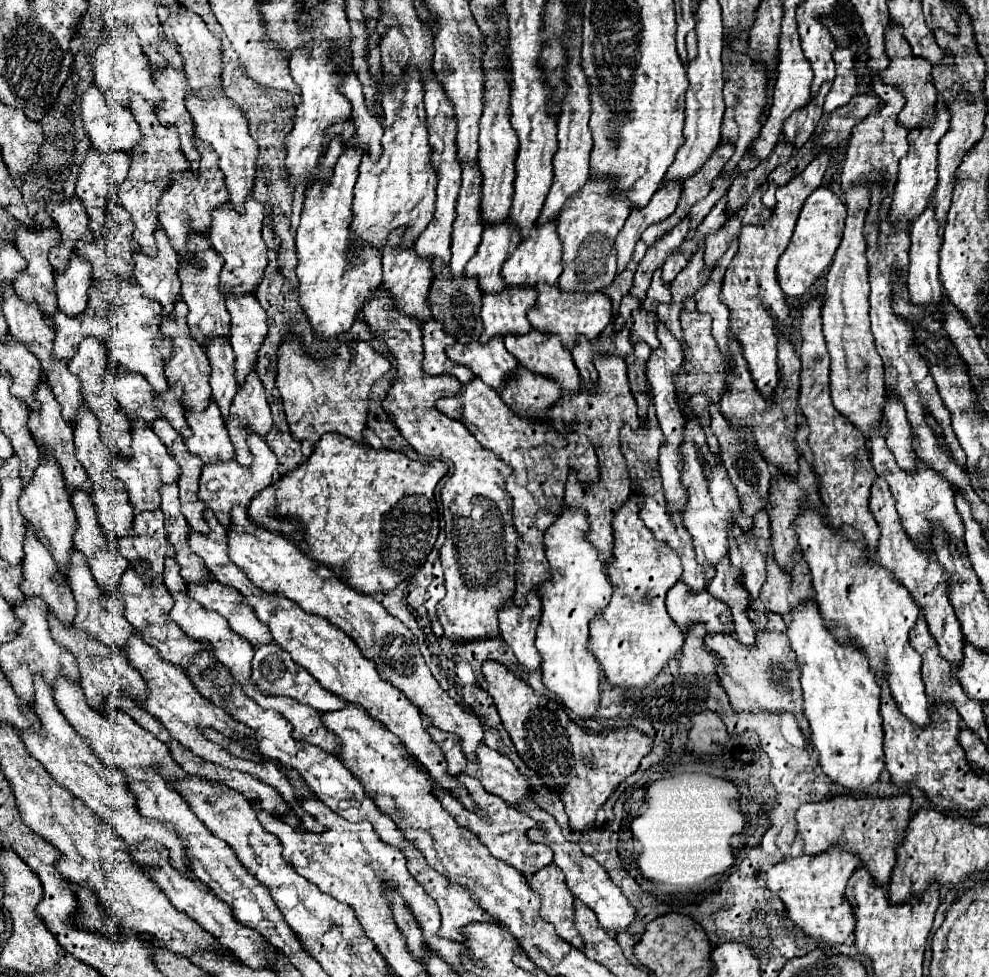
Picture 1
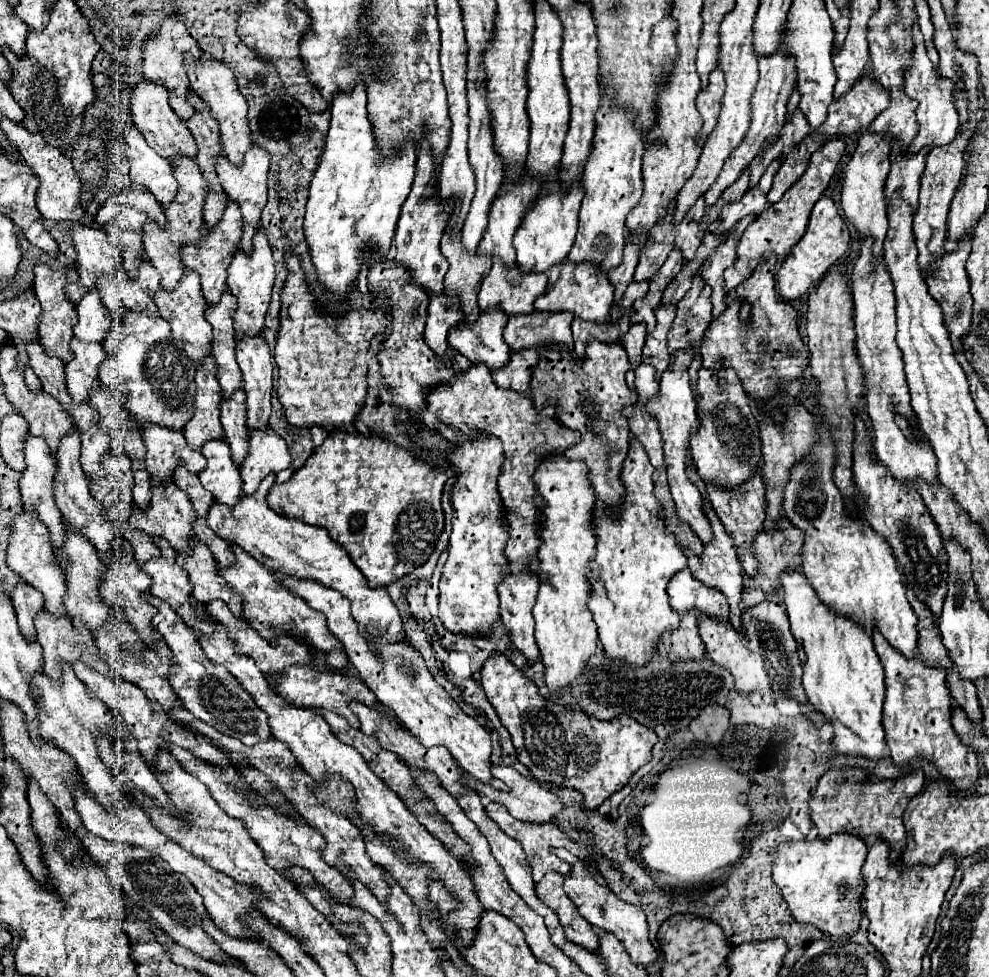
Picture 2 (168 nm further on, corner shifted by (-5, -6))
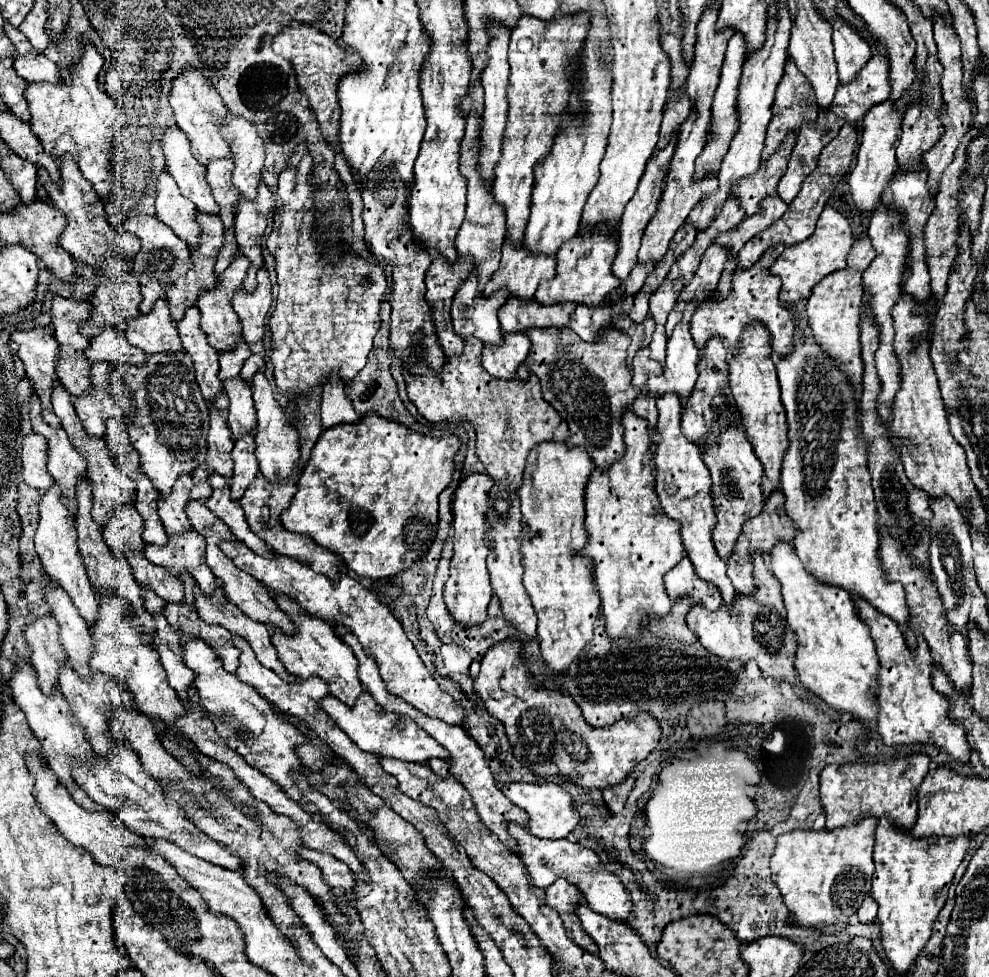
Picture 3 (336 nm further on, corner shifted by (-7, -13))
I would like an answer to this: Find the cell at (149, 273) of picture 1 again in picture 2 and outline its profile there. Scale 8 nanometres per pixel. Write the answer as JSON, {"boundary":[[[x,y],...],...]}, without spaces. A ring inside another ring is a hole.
{"boundary":[[[186,269],[180,285],[174,291],[160,289],[154,295],[154,303],[158,307],[158,315],[170,323],[174,337],[178,337],[178,339],[184,341],[184,349],[186,349],[188,357],[194,359],[194,361],[198,361],[198,363],[202,363],[202,359],[210,355],[212,329],[210,329],[210,323],[206,323],[206,319],[204,319],[206,301],[204,301],[202,291],[200,291],[200,277],[196,273],[192,273],[192,271]]]}

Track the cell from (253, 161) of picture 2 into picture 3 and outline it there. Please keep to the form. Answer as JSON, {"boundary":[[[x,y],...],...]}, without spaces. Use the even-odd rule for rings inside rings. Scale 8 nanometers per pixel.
{"boundary":[[[264,182],[258,184],[258,196],[246,198],[240,196],[240,202],[236,204],[236,240],[240,246],[240,252],[250,260],[248,276],[244,280],[244,288],[252,290],[256,288],[256,270],[262,266],[262,236],[266,230],[266,216],[270,210],[274,210],[274,194],[268,190]]]}

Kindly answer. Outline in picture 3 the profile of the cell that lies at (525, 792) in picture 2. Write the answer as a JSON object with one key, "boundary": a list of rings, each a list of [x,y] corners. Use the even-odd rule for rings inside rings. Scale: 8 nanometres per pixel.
{"boundary":[[[514,782],[514,784],[504,784],[502,792],[520,808],[526,810],[528,814],[528,826],[526,830],[538,838],[566,838],[574,826],[578,824],[578,812],[574,812],[572,808],[572,798],[570,794],[554,784],[554,782],[544,782],[544,784],[522,784],[522,782]]]}

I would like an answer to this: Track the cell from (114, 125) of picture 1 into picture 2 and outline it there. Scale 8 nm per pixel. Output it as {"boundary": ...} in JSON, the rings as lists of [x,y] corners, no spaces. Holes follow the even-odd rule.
{"boundary":[[[136,127],[126,129],[122,145],[130,161],[132,181],[152,193],[158,203],[168,205],[178,193],[178,183],[172,175],[172,165],[146,143],[146,139]]]}

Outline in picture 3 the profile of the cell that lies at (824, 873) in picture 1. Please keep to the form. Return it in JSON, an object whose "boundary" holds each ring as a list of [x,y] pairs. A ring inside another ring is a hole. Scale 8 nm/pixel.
{"boundary":[[[862,820],[860,824],[848,824],[848,828],[838,828],[836,832],[828,830],[794,830],[778,838],[776,850],[770,858],[772,882],[780,888],[784,904],[794,914],[796,924],[806,930],[818,930],[824,934],[836,934],[848,928],[848,918],[858,912],[864,898],[870,894],[870,878],[874,872],[872,848],[874,848],[874,830],[878,820]]]}

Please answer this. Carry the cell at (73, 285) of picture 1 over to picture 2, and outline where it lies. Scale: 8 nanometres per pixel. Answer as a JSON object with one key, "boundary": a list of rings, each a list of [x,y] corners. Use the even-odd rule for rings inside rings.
{"boundary":[[[92,289],[76,305],[78,325],[74,327],[74,337],[86,343],[104,343],[112,323],[108,321],[106,309],[98,297],[98,291]]]}

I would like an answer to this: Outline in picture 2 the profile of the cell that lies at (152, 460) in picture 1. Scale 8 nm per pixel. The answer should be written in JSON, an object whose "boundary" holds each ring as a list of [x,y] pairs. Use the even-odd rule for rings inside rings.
{"boundary":[[[170,481],[168,485],[160,485],[160,487],[152,489],[152,501],[150,501],[148,511],[134,509],[134,515],[130,517],[130,527],[144,531],[148,537],[164,537],[178,551],[178,549],[190,549],[190,545],[186,545],[186,541],[190,541],[190,537],[194,537],[194,531],[192,531],[194,519],[196,519],[196,513],[194,513],[190,499],[186,497],[186,493],[182,493],[176,487],[174,481]]]}

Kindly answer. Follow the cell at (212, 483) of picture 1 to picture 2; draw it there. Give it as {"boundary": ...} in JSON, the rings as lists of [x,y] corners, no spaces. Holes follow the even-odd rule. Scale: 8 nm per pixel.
{"boundary":[[[268,475],[260,483],[258,491],[254,495],[242,495],[240,503],[234,509],[214,503],[206,517],[208,527],[224,541],[242,547],[248,555],[252,555],[270,571],[278,571],[282,575],[290,575],[298,579],[310,579],[310,581],[322,583],[324,587],[340,591],[342,597],[346,597],[352,605],[354,621],[364,631],[364,635],[368,635],[372,641],[376,639],[388,641],[388,643],[404,641],[406,633],[402,627],[402,619],[388,591],[384,587],[370,589],[360,569],[352,563],[350,555],[336,541],[328,537],[326,529],[310,527],[302,521],[286,519],[268,507],[266,495],[274,485],[274,479],[276,475]]]}

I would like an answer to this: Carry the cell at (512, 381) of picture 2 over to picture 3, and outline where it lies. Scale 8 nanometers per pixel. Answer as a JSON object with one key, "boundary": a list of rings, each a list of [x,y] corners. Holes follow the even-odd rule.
{"boundary":[[[504,336],[504,348],[500,352],[492,352],[492,348],[484,348],[482,366],[500,380],[514,380],[518,376],[518,366],[530,354],[528,336]]]}

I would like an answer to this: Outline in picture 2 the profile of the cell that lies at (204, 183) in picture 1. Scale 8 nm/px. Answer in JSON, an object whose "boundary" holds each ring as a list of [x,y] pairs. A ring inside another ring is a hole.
{"boundary":[[[230,201],[224,211],[222,221],[214,229],[206,231],[206,235],[202,237],[202,245],[200,247],[190,245],[190,247],[182,249],[182,263],[190,271],[200,275],[202,293],[204,293],[204,299],[208,305],[214,305],[214,301],[218,301],[218,297],[222,297],[222,293],[226,291],[226,269],[234,257],[234,251],[240,245],[240,239],[242,239],[242,217],[240,217],[238,205]]]}

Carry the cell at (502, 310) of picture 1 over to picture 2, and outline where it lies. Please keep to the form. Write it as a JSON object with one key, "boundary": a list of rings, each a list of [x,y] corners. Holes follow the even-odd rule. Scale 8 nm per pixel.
{"boundary":[[[494,261],[490,273],[482,281],[478,305],[480,309],[498,305],[506,315],[532,313],[534,299],[546,291],[546,283],[546,273],[522,273],[518,267],[506,269],[502,261]]]}

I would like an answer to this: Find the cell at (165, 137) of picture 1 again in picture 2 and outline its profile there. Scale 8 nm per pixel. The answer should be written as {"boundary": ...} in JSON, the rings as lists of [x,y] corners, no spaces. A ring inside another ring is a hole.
{"boundary":[[[182,157],[174,165],[174,177],[176,177],[180,189],[178,189],[176,201],[172,201],[170,205],[164,205],[164,213],[168,217],[168,227],[160,229],[156,223],[146,223],[146,241],[144,241],[146,257],[162,275],[162,289],[166,289],[166,291],[170,291],[170,289],[174,289],[174,285],[178,285],[178,281],[186,269],[180,261],[182,245],[188,245],[190,241],[198,241],[198,237],[202,237],[202,225],[204,225],[202,209],[204,209],[204,199],[210,191],[208,183],[202,177],[194,159]]]}

